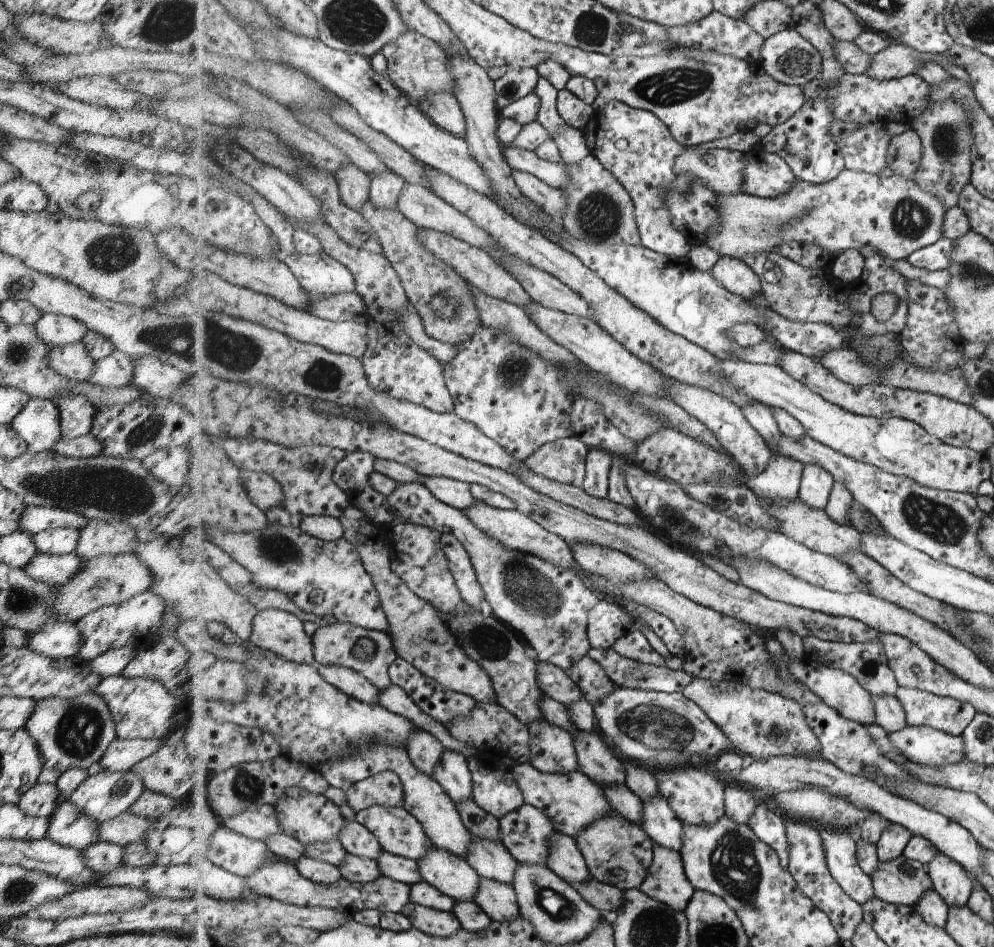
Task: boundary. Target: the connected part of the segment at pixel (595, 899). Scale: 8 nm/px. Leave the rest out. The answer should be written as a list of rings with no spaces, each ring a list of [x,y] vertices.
[[[595,878],[584,883],[577,883],[574,887],[583,895],[583,898],[590,902],[597,910],[609,912],[617,910],[626,903],[624,890]]]

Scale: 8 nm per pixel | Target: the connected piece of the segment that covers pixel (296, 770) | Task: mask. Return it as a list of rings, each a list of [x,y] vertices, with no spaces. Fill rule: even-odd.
[[[281,755],[277,757],[277,762],[275,759],[271,759],[267,762],[255,762],[255,764],[239,764],[227,772],[217,774],[211,780],[209,788],[205,790],[205,792],[209,792],[209,796],[205,796],[205,800],[211,798],[211,806],[219,818],[221,816],[223,818],[232,817],[258,806],[275,806],[279,797],[282,797],[283,791],[291,785],[302,786],[317,794],[325,794],[330,787],[329,782],[319,772],[301,768],[297,762]]]

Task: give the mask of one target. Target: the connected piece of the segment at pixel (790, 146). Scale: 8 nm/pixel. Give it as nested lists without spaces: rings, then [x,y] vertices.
[[[824,100],[807,101],[789,121],[773,127],[773,130],[761,140],[762,145],[783,158],[797,179],[813,184],[831,182],[846,169],[844,154],[829,133],[835,118],[830,105]]]

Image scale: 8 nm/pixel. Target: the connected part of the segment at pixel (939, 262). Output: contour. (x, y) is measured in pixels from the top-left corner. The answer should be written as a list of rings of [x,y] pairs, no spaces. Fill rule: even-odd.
[[[942,238],[935,244],[926,246],[914,252],[907,259],[913,266],[930,271],[948,269],[952,261],[954,241]]]

